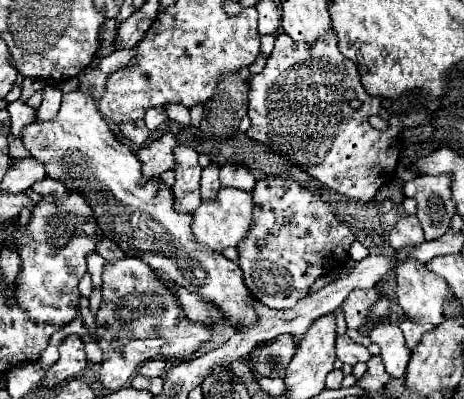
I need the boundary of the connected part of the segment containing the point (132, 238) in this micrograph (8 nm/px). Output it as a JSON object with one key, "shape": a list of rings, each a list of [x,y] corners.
{"shape":[[[81,90],[67,92],[61,110],[53,120],[41,122],[35,116],[33,122],[23,128],[23,146],[35,160],[45,164],[49,178],[85,196],[95,210],[99,230],[105,238],[115,242],[125,256],[143,260],[159,274],[185,286],[189,292],[217,304],[231,324],[253,324],[257,320],[253,302],[257,300],[247,290],[239,266],[219,252],[209,252],[209,248],[195,240],[191,232],[193,216],[173,210],[171,188],[159,184],[157,178],[139,186],[141,162],[129,146],[113,136],[95,106],[97,104]]]}

